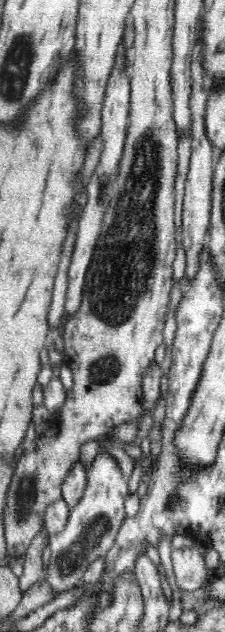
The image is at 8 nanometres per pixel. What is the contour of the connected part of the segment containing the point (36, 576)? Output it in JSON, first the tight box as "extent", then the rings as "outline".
{"extent":[18,527,49,594],"outline":[[[45,527],[41,529],[25,552],[24,568],[22,569],[22,575],[18,577],[22,594],[25,594],[33,583],[37,583],[43,578],[44,568],[41,555],[43,555],[43,549],[49,545],[49,535]]]}

